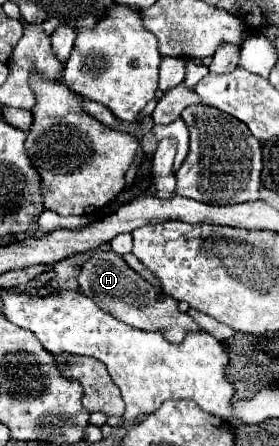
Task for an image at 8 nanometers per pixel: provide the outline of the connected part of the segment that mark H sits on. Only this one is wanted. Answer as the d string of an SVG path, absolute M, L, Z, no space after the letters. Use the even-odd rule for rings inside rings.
M93 251L91 259L83 263L77 277L81 291L91 297L99 309L111 313L115 319L141 329L141 331L159 331L169 343L179 345L187 333L199 331L199 325L183 311L179 311L179 301L167 297L161 289L153 287L139 273L135 273L121 255L113 251Z

